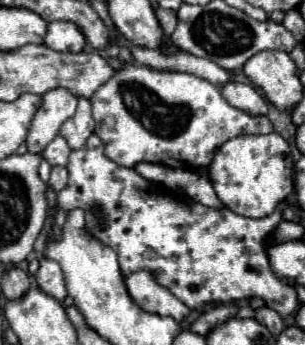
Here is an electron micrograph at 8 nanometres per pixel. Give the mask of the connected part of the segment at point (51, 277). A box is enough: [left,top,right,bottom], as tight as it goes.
[35,257,67,303]

